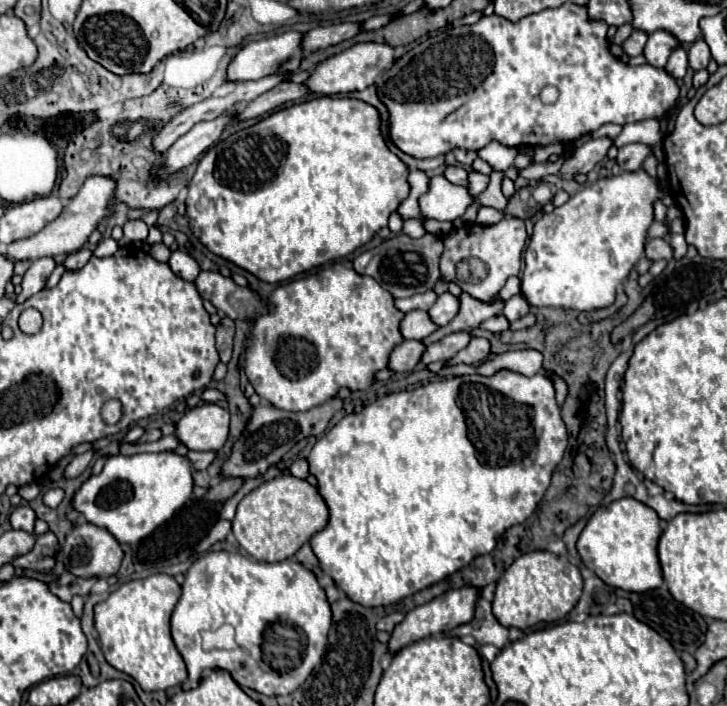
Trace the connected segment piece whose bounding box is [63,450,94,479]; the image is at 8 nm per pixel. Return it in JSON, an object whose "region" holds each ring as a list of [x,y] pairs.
{"region":[[[86,451],[74,457],[67,465],[64,471],[65,479],[76,478],[81,475],[91,463],[94,456],[94,451]]]}

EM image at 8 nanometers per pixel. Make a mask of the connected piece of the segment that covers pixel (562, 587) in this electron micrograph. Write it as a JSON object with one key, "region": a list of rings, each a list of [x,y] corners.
{"region":[[[531,551],[513,561],[497,581],[493,613],[503,627],[527,629],[541,621],[561,621],[579,601],[583,579],[575,565],[551,551]]]}

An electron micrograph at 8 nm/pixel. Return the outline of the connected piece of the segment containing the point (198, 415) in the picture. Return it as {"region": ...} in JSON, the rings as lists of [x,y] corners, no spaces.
{"region":[[[203,403],[187,411],[175,423],[175,437],[191,451],[217,451],[225,445],[229,435],[229,411]]]}

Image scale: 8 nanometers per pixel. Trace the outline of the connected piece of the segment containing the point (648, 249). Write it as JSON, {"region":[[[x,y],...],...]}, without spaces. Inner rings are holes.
{"region":[[[649,239],[645,245],[645,257],[651,261],[659,261],[659,259],[669,261],[671,255],[673,251],[665,239]]]}

